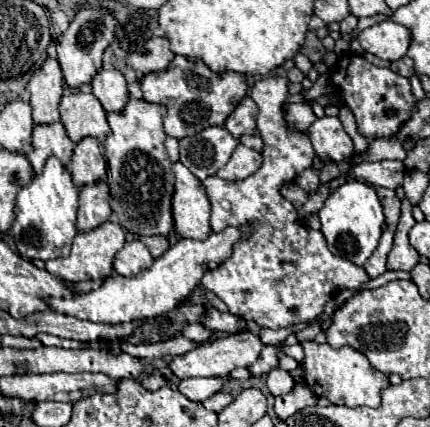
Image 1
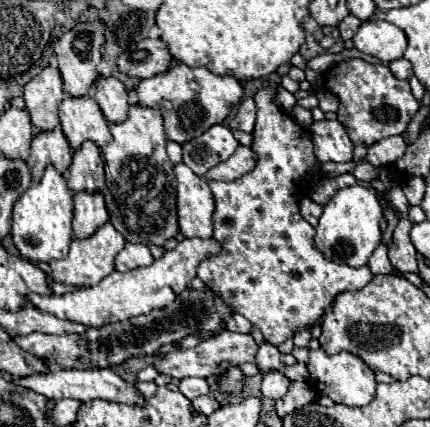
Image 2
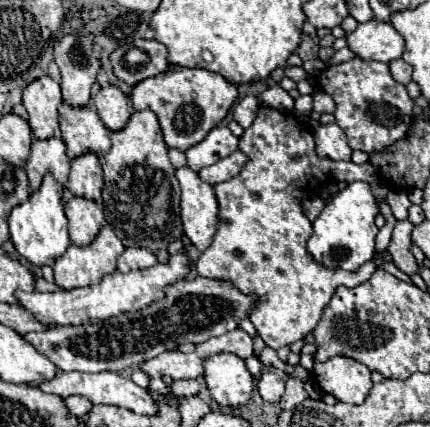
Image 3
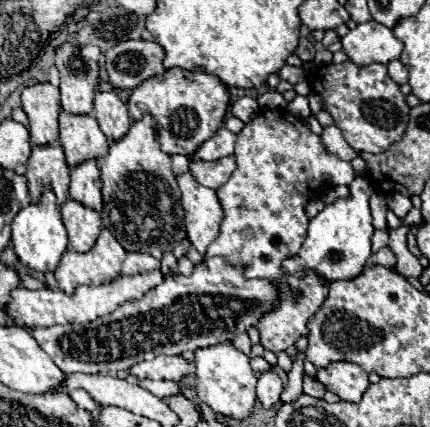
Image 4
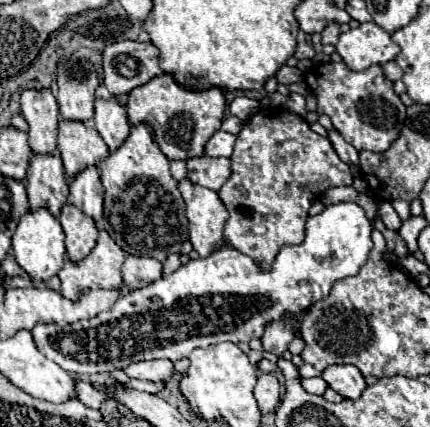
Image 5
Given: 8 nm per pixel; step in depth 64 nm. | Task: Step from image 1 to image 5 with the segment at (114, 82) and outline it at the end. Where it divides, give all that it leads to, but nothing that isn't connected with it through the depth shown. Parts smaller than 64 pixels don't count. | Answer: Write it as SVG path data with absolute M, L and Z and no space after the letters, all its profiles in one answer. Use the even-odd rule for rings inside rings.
M96 98L94 126L110 150L116 150L130 134L130 120L128 120L126 108L118 104L116 98L110 98L110 100Z

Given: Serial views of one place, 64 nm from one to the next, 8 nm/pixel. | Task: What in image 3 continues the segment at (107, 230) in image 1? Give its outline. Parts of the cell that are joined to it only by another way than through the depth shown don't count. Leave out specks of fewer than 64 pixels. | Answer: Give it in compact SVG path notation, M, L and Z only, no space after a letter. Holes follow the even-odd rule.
M106 224L106 226L100 228L100 232L98 232L98 236L94 238L92 244L88 244L88 246L76 246L76 244L72 244L68 248L68 252L54 262L52 268L54 268L56 284L60 288L64 288L64 290L72 290L72 288L78 288L78 286L98 284L104 274L110 274L110 272L116 270L116 258L120 256L120 252L124 252L124 244L112 232L112 228Z

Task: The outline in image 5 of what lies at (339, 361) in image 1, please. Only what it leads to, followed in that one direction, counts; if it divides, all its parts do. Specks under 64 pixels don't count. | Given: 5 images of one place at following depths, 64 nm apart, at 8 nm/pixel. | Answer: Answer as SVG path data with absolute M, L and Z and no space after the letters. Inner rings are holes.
M352 364L328 366L320 376L328 382L332 390L336 390L342 398L348 398L348 400L358 400L366 388L366 380L362 372Z

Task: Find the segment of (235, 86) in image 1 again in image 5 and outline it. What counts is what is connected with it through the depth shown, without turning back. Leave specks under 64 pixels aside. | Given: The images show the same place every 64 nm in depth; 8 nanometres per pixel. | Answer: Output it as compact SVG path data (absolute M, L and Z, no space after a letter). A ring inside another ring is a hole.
M162 74L134 88L128 94L126 108L128 108L128 120L132 124L146 122L148 126L152 126L154 138L160 150L166 154L166 158L190 160L202 156L204 144L210 140L210 136L216 130L220 130L226 110L226 98L224 92L216 86L210 86L206 90L196 90L178 84L172 74Z

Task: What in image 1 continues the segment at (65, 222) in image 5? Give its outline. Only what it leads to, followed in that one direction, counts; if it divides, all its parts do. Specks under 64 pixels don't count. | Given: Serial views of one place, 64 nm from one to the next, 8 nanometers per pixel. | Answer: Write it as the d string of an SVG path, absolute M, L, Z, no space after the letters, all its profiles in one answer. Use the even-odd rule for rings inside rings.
M98 180L80 190L80 208L78 208L78 230L88 232L104 224L112 216L110 208L110 186L106 180Z

